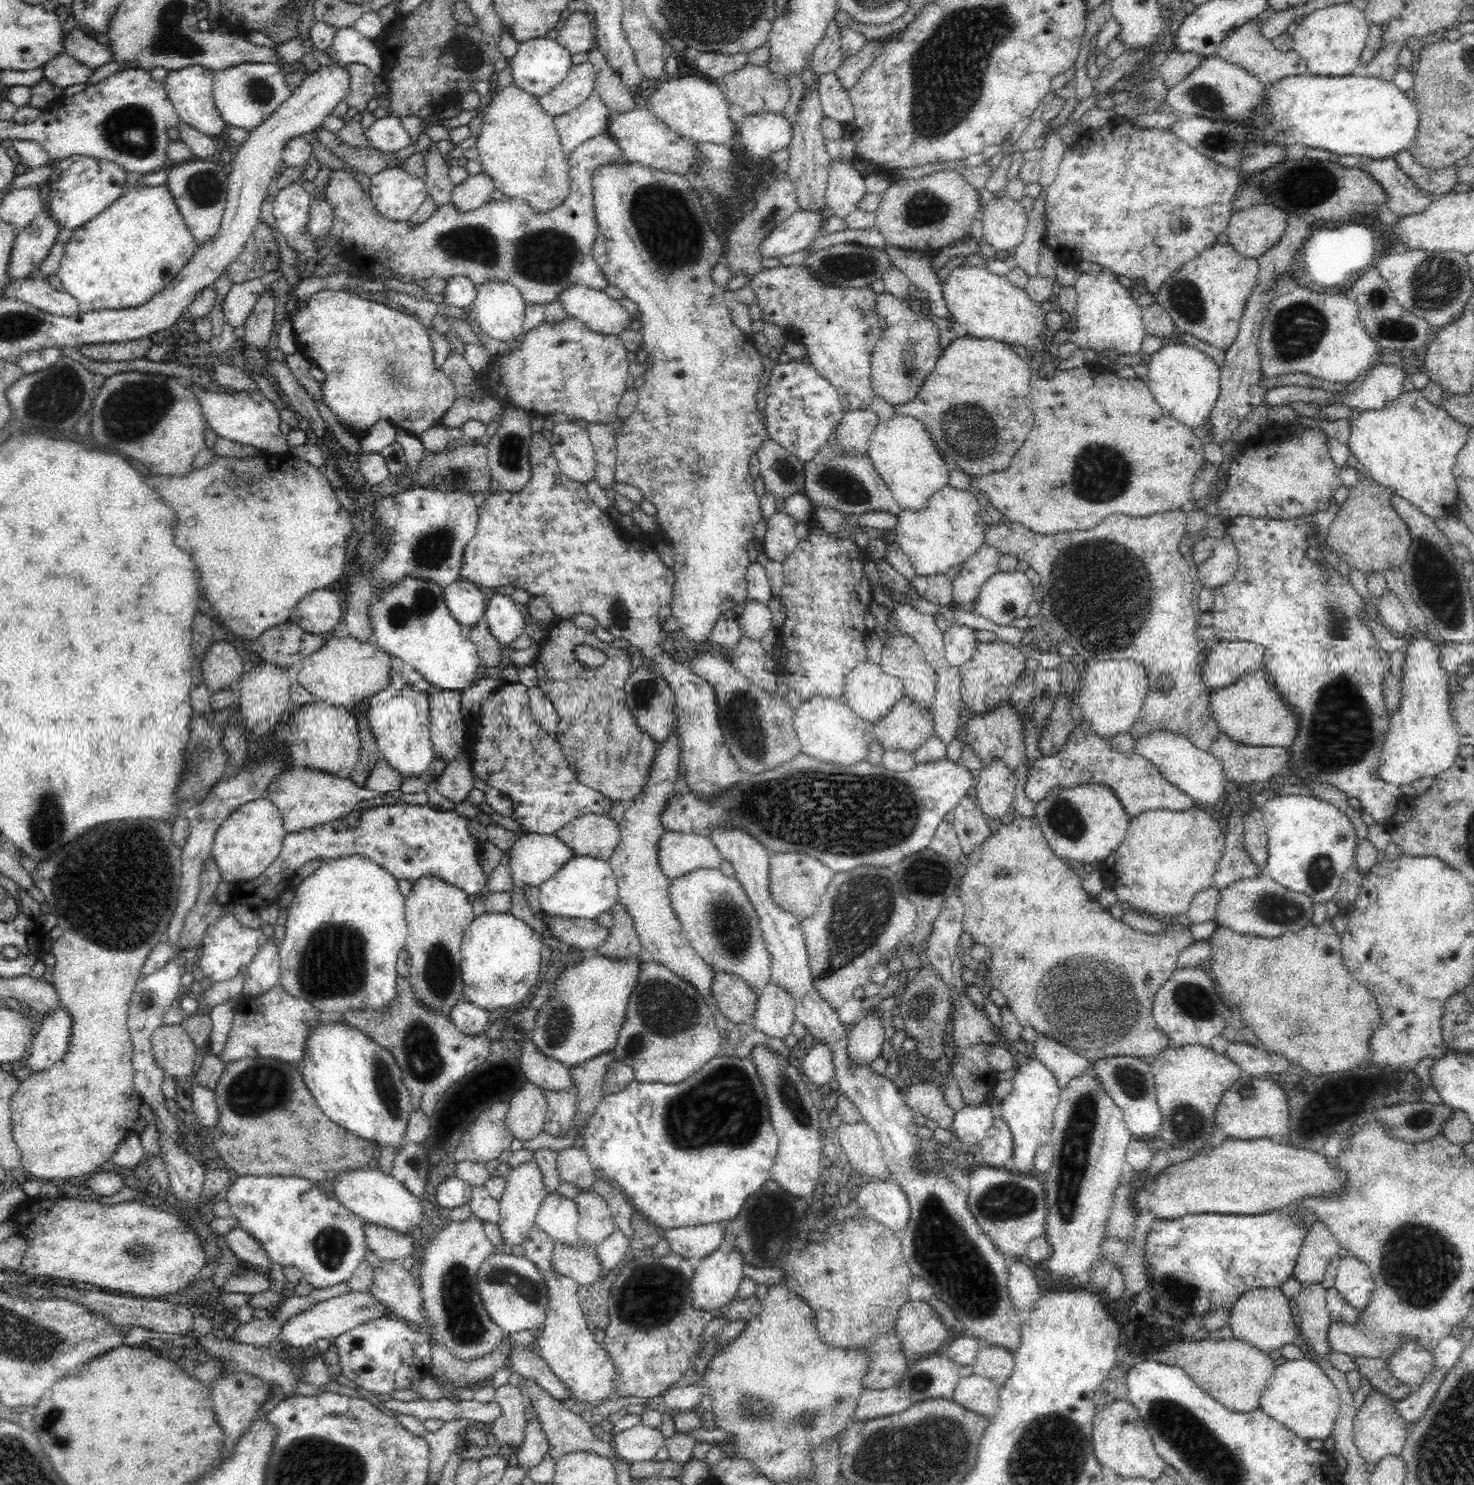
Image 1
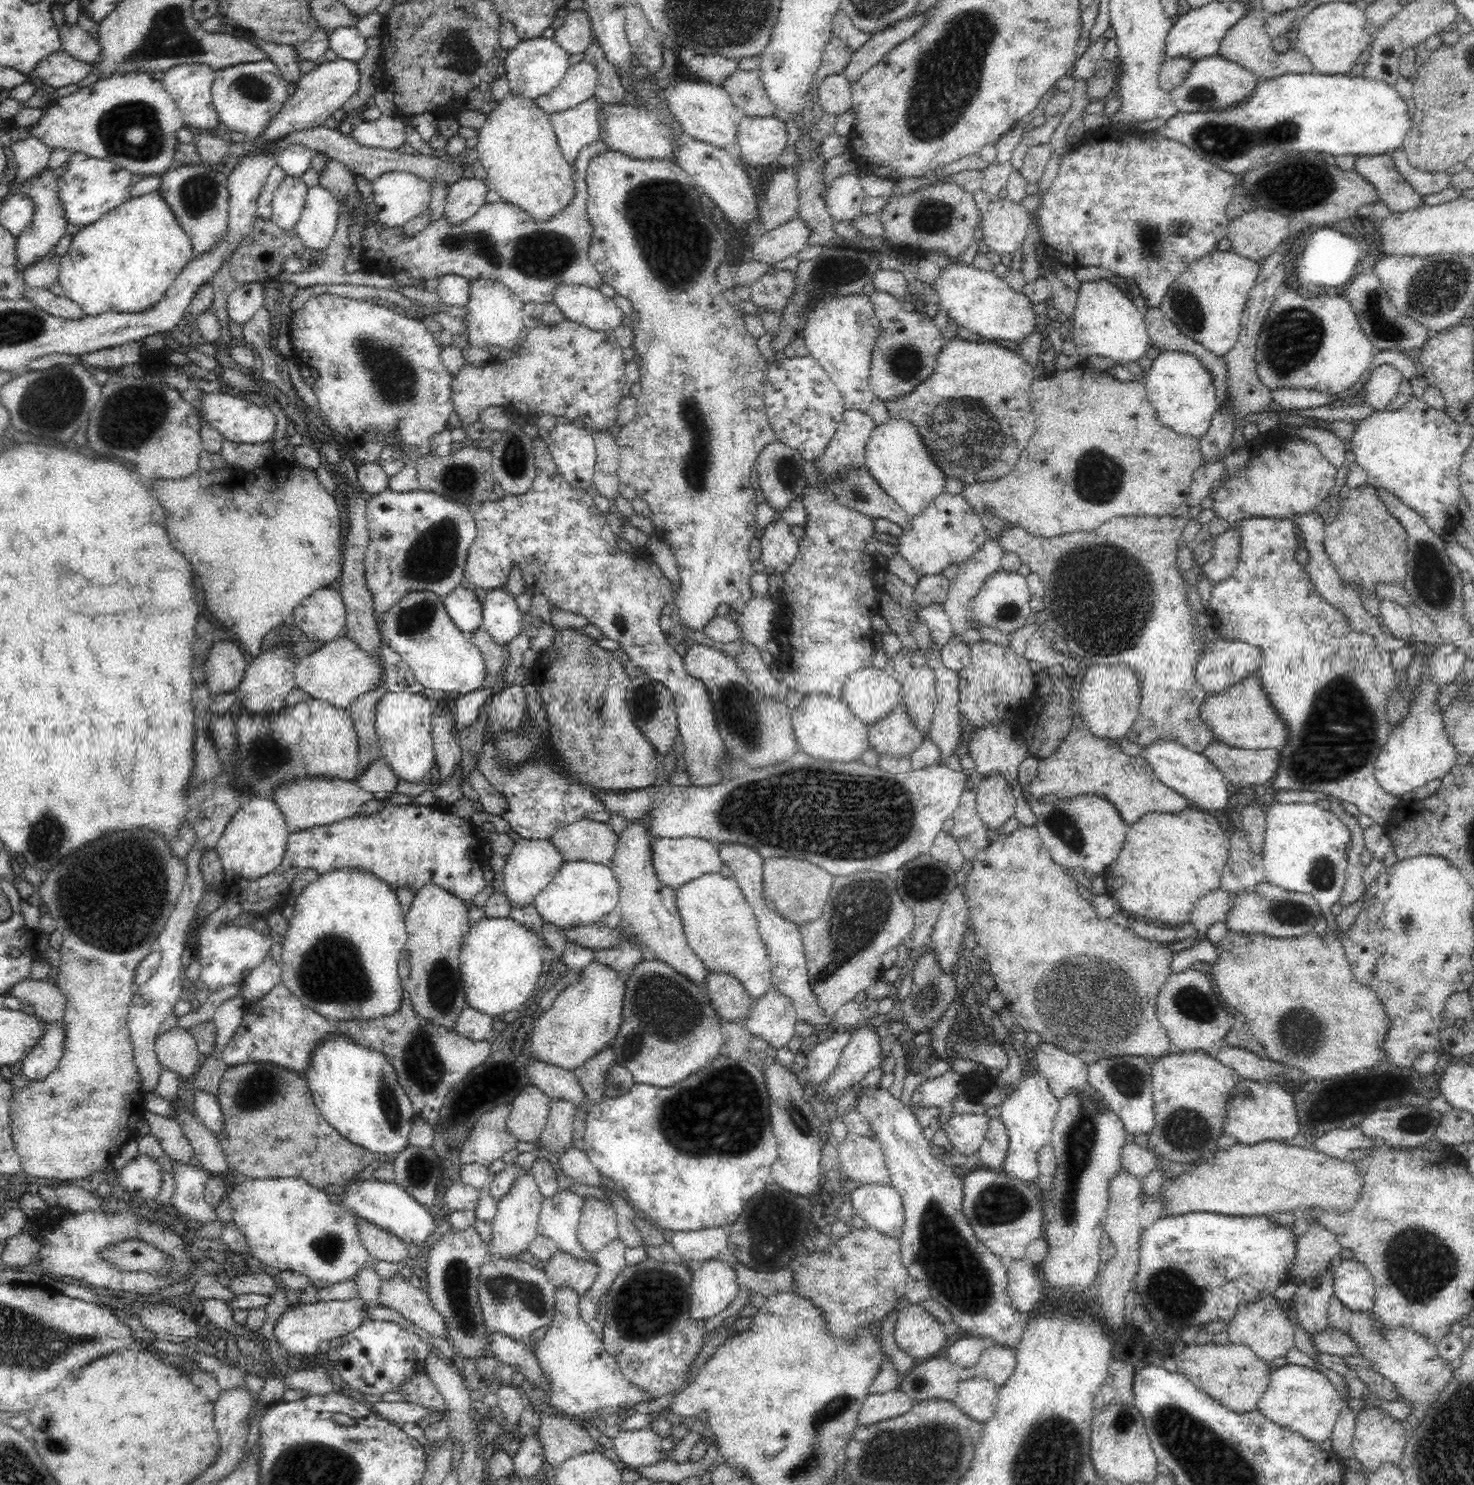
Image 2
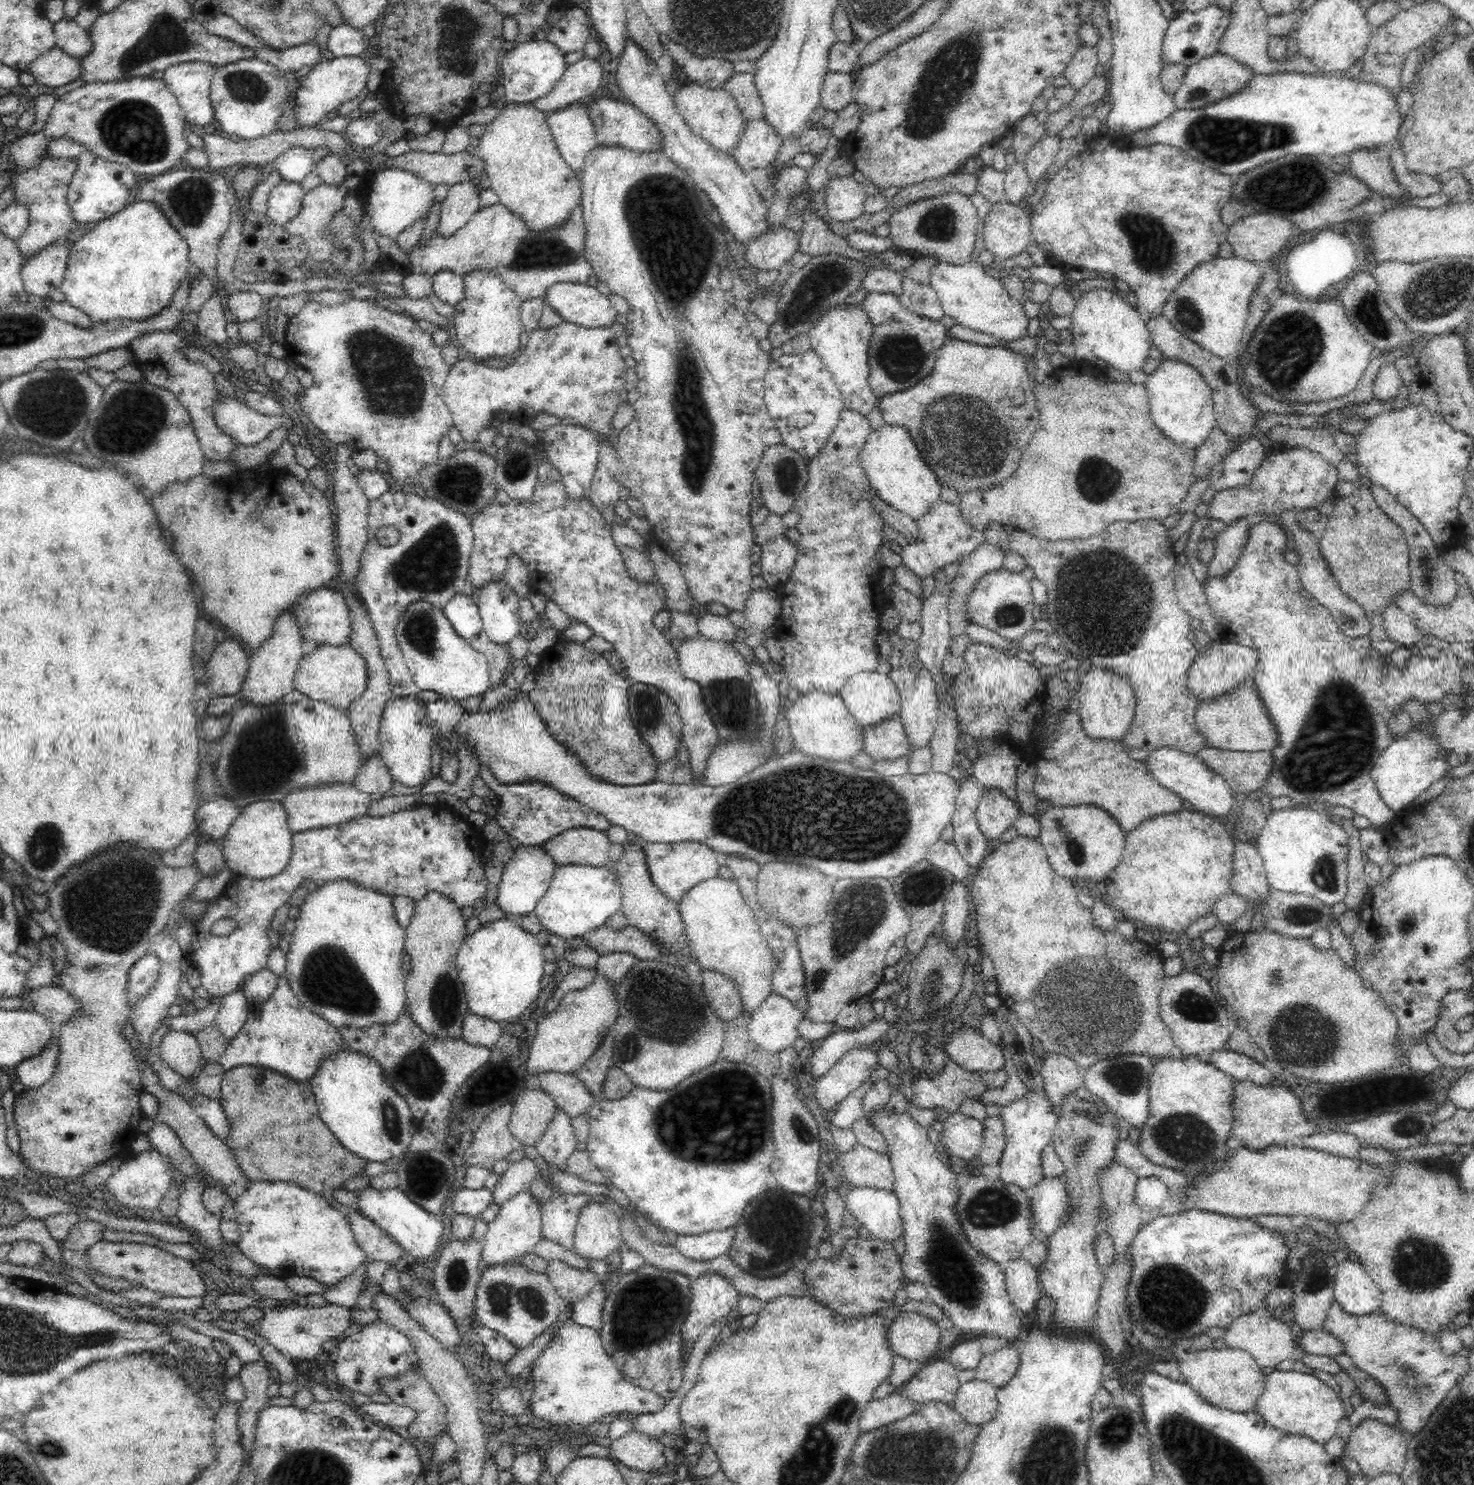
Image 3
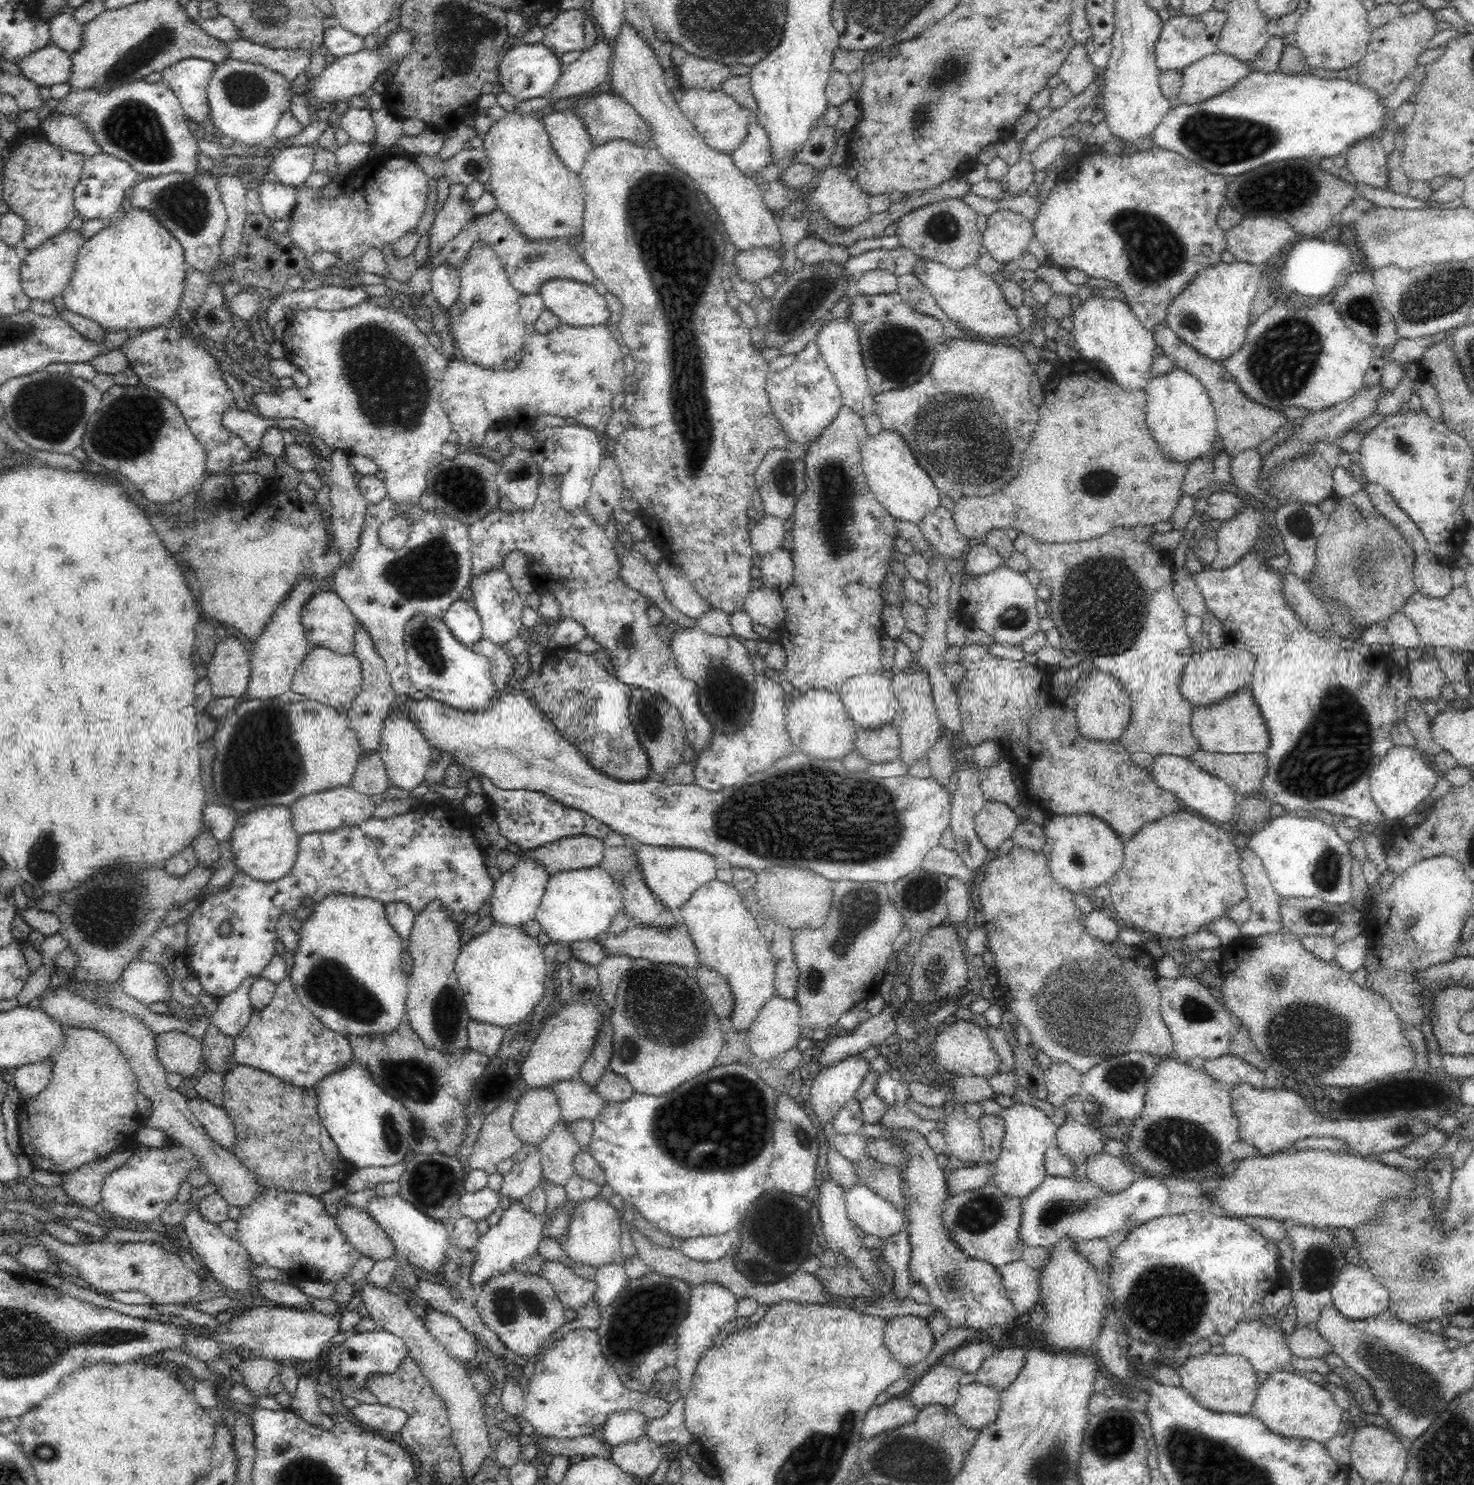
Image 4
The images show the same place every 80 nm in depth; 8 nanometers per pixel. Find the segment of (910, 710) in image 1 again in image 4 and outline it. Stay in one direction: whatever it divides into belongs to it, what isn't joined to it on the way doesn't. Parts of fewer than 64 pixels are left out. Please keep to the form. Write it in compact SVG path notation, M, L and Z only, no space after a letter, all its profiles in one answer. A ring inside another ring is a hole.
M894 722L877 729L858 728L854 734L852 753L871 764L888 763L899 759L900 737Z

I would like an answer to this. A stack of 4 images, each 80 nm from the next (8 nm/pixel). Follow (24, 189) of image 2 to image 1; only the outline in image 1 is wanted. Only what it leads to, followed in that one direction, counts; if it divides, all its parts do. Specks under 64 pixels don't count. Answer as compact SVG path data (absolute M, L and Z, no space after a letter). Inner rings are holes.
M40 182L37 186L41 195L43 209L36 214L30 226L18 231L15 238L10 260L10 278L18 283L38 270L49 250L57 242L60 226L53 219L50 209L50 184Z

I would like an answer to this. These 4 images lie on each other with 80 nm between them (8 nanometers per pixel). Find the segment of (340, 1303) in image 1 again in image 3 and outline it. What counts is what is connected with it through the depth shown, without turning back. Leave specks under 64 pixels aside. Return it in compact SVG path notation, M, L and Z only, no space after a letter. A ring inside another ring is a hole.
M326 1304L323 1307L298 1307L280 1305L274 1309L262 1308L262 1318L256 1324L244 1322L254 1334L268 1340L285 1357L296 1360L312 1360L320 1354L322 1344L338 1337L350 1326L350 1308Z

